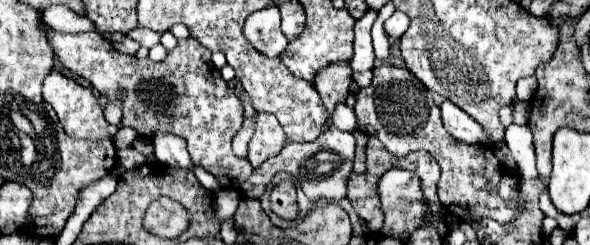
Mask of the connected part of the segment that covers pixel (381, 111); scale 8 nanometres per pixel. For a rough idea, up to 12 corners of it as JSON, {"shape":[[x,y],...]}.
{"shape":[[382,62],[358,90],[358,128],[396,158],[440,162],[438,196],[464,220],[502,226],[494,148],[452,140],[432,94]]}

